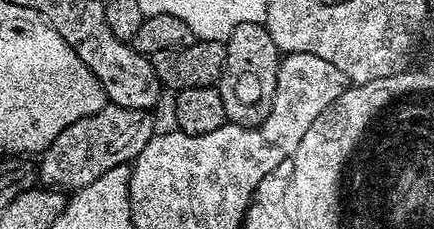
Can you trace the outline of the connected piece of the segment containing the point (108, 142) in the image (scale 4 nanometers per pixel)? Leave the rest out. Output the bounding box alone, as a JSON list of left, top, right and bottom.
[36,105,156,189]

